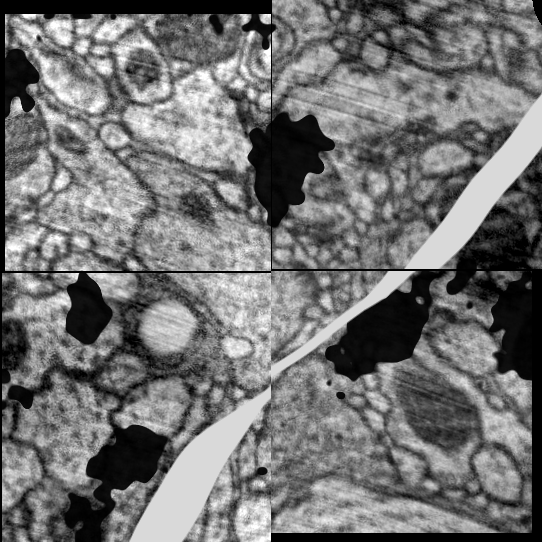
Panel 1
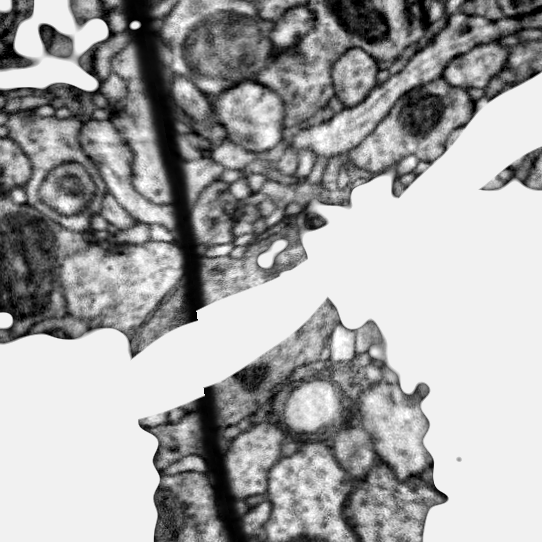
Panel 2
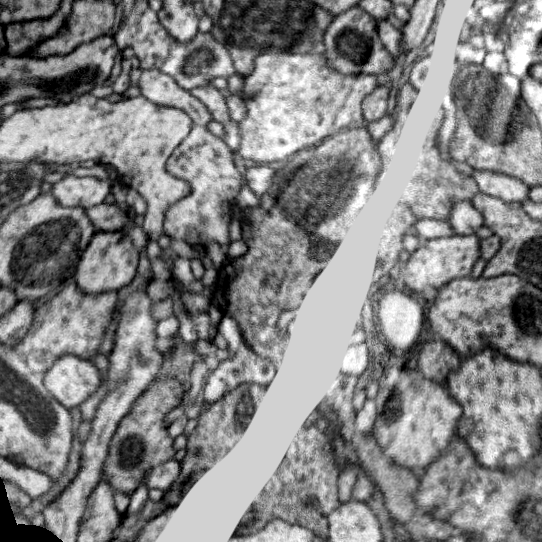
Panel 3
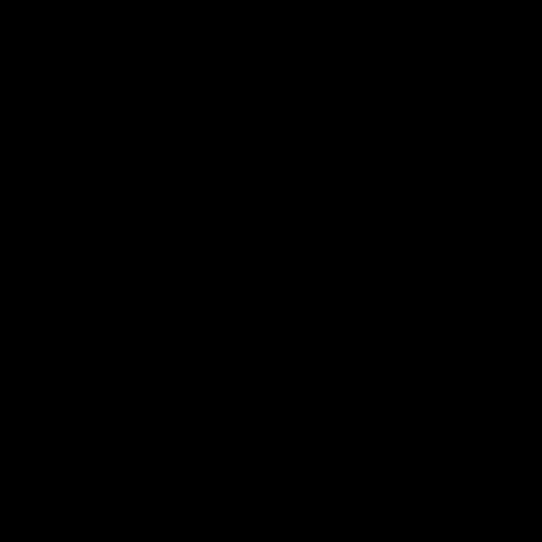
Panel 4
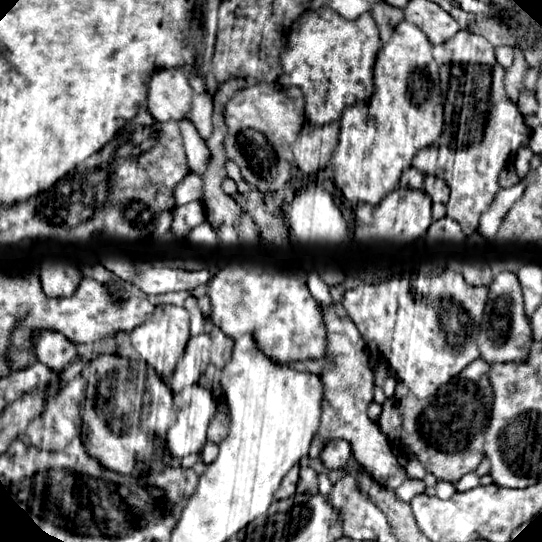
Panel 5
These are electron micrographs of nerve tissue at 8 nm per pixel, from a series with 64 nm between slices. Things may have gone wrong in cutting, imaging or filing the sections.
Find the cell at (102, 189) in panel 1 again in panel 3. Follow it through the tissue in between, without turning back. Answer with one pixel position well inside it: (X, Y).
(427, 186)

